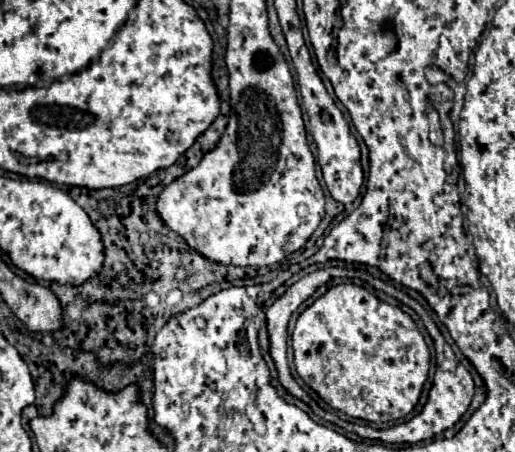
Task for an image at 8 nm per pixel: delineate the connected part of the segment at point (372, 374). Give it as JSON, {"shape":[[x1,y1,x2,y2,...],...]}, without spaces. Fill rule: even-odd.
{"shape":[[356,284,332,286,312,306,308,306,291,334,298,376,332,408,368,422,392,422,404,418,416,406,422,386,428,378,430,350,416,324,400,308,380,302,368,290]]}

